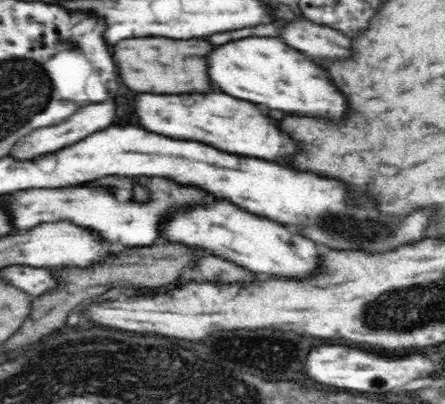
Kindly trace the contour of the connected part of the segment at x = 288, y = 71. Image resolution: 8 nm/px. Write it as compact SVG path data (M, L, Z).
M250 36L232 40L216 46L206 60L210 82L234 98L266 104L286 114L330 114L330 118L338 118L346 110L342 94L326 82L326 74L318 70L318 64L306 60L304 54L286 46L280 38Z

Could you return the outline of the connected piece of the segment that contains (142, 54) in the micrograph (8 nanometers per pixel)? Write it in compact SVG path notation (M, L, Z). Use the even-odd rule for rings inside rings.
M126 38L114 44L114 60L122 82L136 92L154 92L154 94L182 94L182 92L206 92L210 82L206 82L206 66L202 66L202 54L210 50L212 44L204 40L172 40L172 38Z

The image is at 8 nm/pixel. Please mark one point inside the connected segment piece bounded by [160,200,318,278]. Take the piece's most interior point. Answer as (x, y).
(258, 244)

